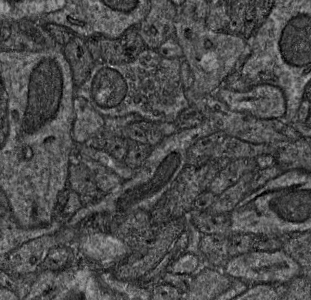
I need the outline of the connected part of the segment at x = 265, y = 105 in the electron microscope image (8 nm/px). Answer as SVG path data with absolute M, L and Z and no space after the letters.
M269 84L253 86L243 92L222 86L215 92L215 96L230 110L248 113L260 119L282 119L286 112L282 90Z

